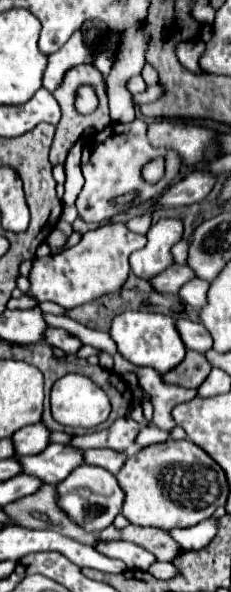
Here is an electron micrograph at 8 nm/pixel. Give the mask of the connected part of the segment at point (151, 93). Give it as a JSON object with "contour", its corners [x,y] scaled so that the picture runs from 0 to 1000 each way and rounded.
{"contour":[[[667,144],[667,147],[632,150],[623,157],[571,160],[571,174],[580,174],[580,181],[589,181],[589,177],[615,177],[615,174],[658,174],[658,171],[675,171],[701,157],[710,157],[710,150],[701,150],[693,144]]]}

